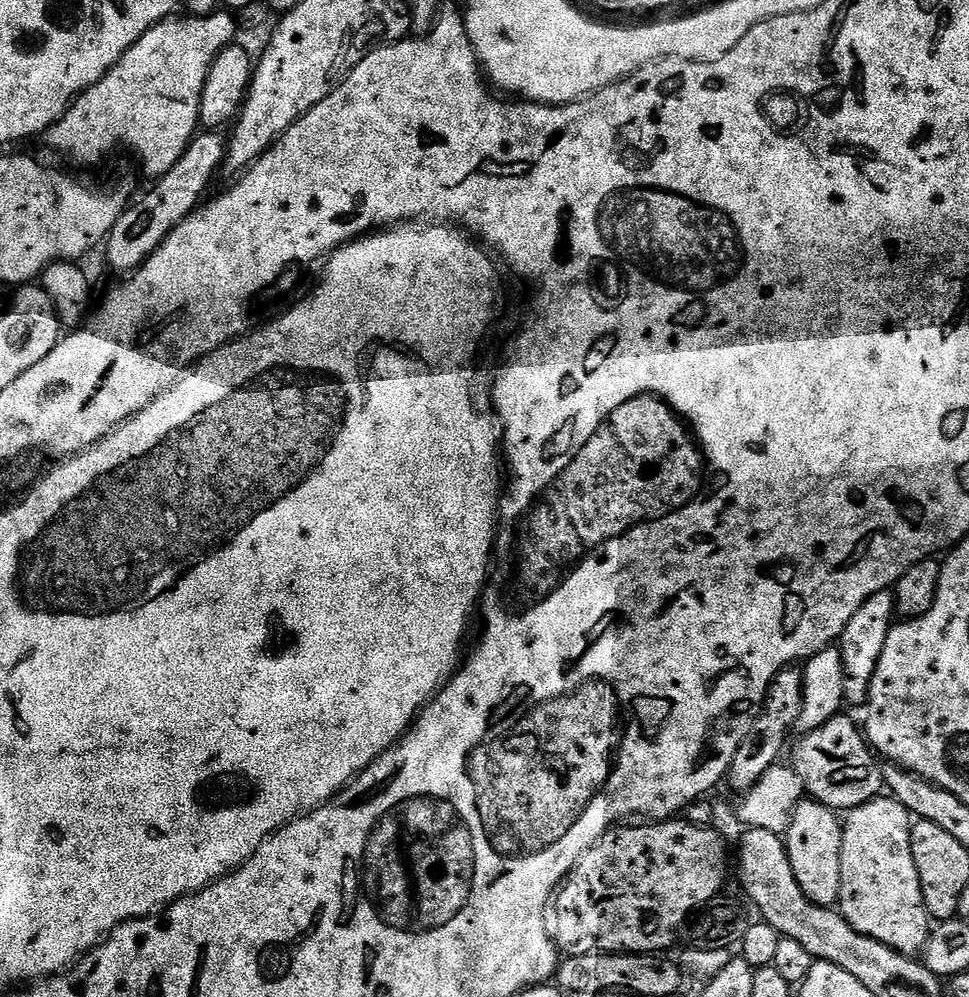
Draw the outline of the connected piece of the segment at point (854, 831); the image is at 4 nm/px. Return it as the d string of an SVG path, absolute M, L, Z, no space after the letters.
M881 794L843 817L842 882L838 910L860 936L869 936L904 956L923 953L930 917L918 882L910 846L914 817L891 795Z

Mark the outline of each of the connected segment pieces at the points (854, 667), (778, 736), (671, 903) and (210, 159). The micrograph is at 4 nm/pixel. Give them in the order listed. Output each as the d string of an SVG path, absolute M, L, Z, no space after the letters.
M889 590L870 594L862 606L858 606L854 618L846 622L846 630L842 630L838 647L842 654L844 667L844 699L849 705L867 705L870 682L874 678L874 670L878 666L878 658L882 658L882 646L886 646L886 638L890 634L896 616L896 593Z
M800 666L783 668L770 682L770 690L766 694L762 707L755 713L756 721L741 735L736 753L726 770L726 784L737 794L749 791L766 774L766 770L777 767L780 755L789 747L788 735L796 732L796 724L802 714L802 698L804 697L804 670Z
M665 818L659 822L640 822L637 828L624 828L628 826L613 826L608 829L582 858L570 870L554 897L554 912L556 908L556 924L554 920L554 939L557 949L564 956L577 956L591 952L639 952L641 954L660 954L676 940L680 927L689 920L693 914L699 913L705 906L711 905L721 895L724 888L724 879L728 876L728 844L715 832L715 827L704 827L692 824L687 818Z
M204 130L190 142L186 154L174 162L174 166L165 176L159 177L156 184L136 205L125 207L124 213L114 222L112 231L106 237L108 264L116 272L131 274L141 268L158 246L191 212L201 207L205 199L204 191L212 184L212 179L224 167L228 153L227 139L216 130Z

